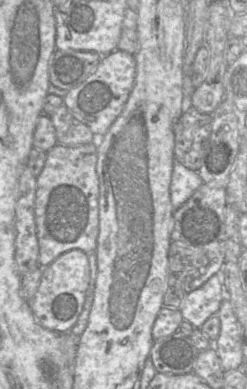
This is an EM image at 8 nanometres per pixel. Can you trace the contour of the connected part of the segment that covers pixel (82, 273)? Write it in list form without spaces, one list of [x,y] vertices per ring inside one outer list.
[[[73,249],[65,252],[50,265],[43,267],[38,289],[28,301],[36,321],[42,327],[57,333],[70,331],[83,309],[89,282],[88,254],[82,250]]]

